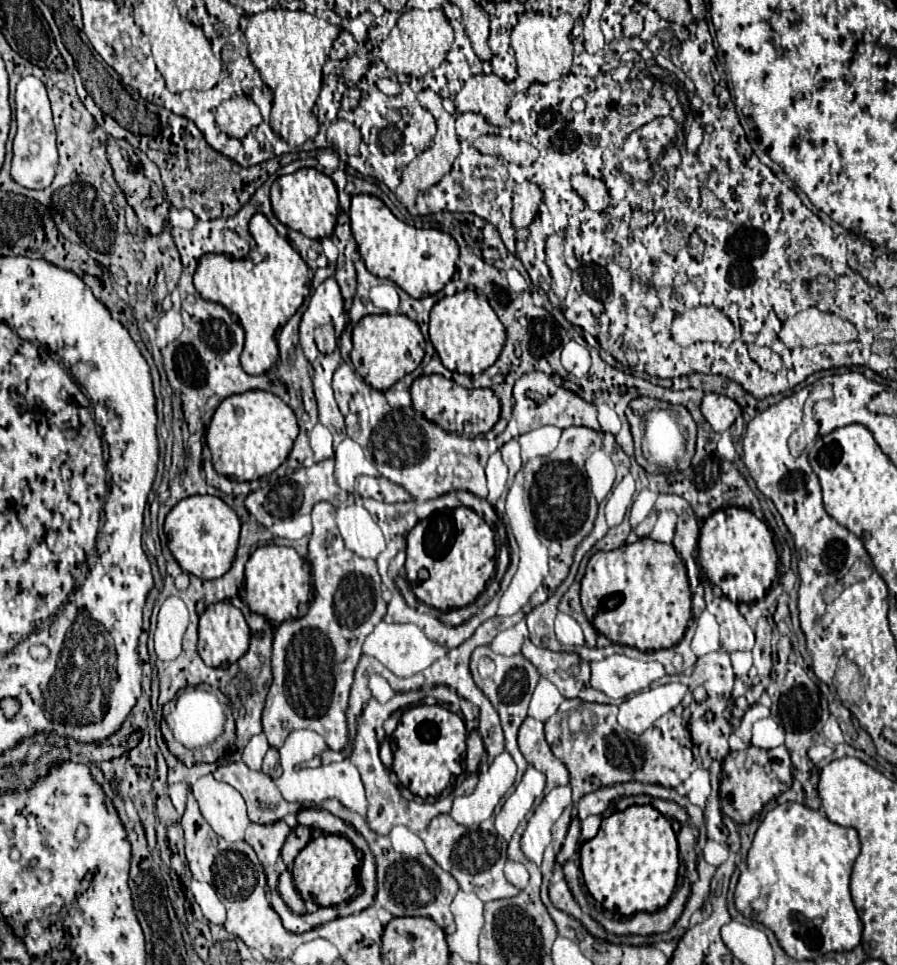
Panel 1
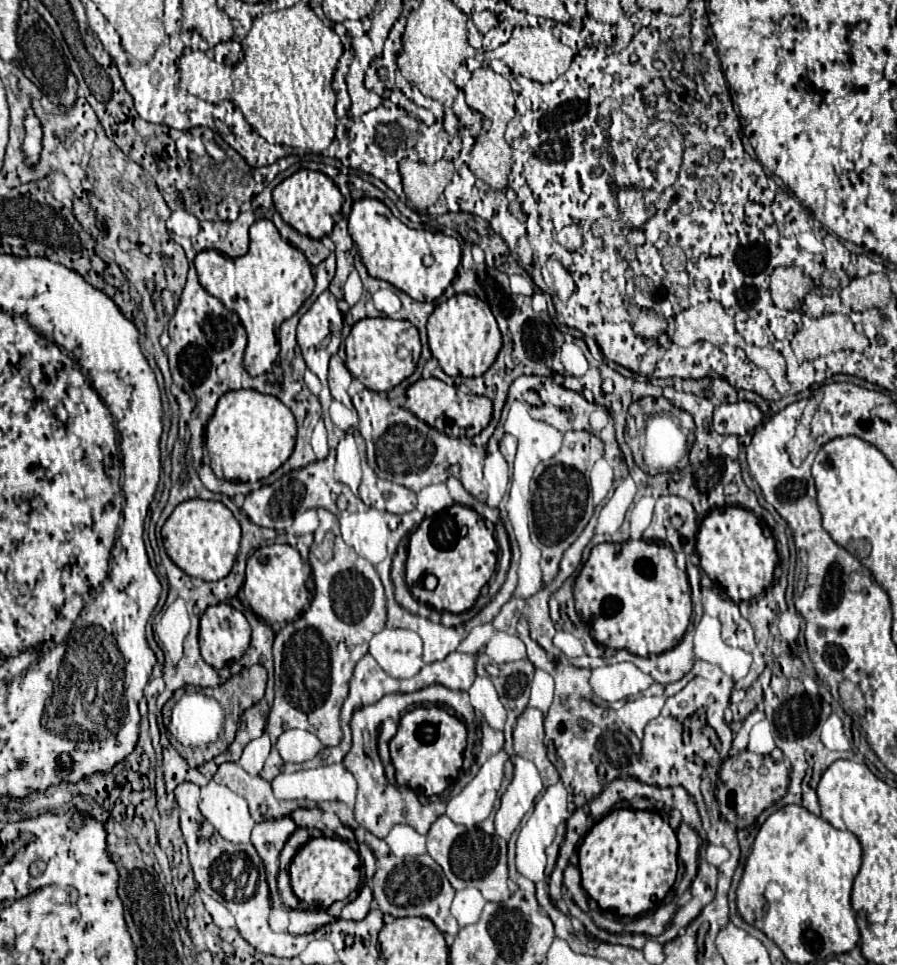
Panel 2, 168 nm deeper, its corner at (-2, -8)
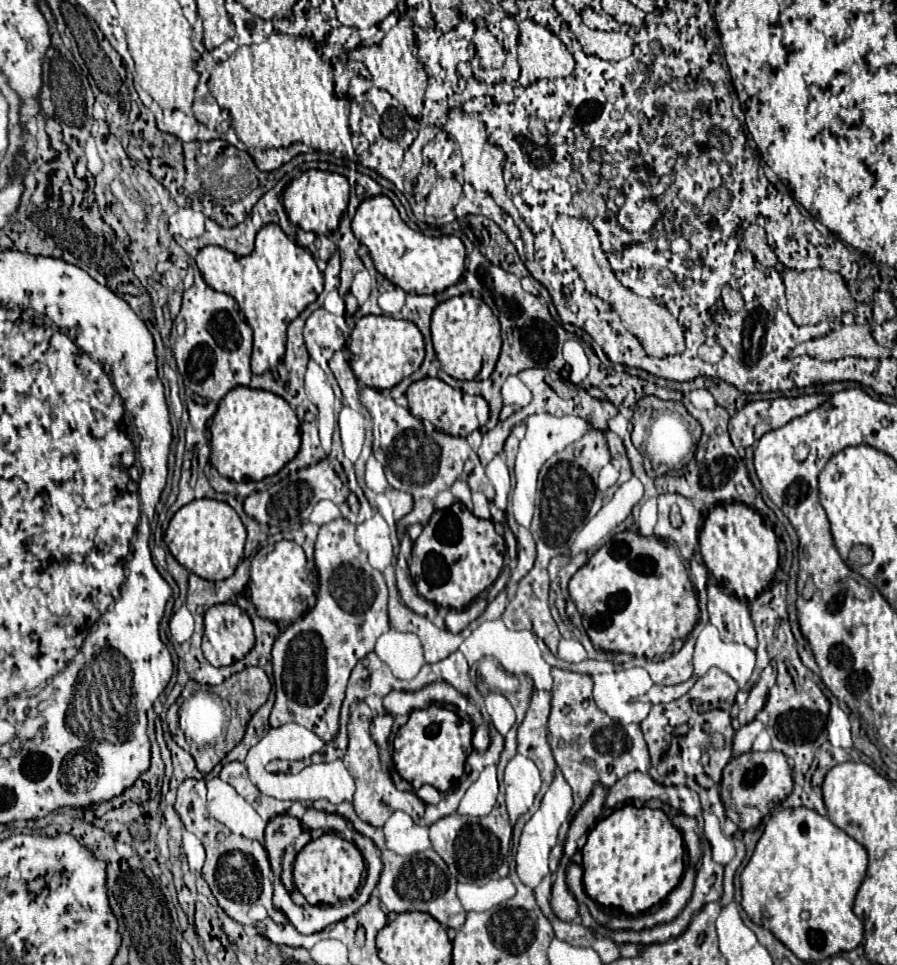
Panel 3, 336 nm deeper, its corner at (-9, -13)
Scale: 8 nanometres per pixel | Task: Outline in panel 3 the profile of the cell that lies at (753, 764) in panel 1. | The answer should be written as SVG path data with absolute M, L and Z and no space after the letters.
M776 750L768 752L746 752L740 758L732 758L722 772L722 802L726 816L740 828L752 830L762 818L792 792L792 768L784 754Z

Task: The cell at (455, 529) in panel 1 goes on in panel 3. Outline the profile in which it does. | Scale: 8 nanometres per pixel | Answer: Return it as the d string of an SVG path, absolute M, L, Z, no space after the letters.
M456 502L446 510L436 510L424 526L412 548L410 574L420 596L442 608L464 610L494 584L502 564L504 538L496 534L494 524L490 520L476 518L464 504Z

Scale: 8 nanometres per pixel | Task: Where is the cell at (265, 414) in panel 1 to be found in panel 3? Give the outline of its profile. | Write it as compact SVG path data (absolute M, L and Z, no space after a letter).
M238 386L230 390L210 424L210 464L234 482L260 482L278 474L300 448L300 422L290 404L266 390Z

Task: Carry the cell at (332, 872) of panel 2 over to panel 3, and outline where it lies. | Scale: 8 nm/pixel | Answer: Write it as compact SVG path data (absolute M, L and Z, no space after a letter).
M330 832L330 834L322 834L318 840L308 842L298 852L294 862L294 884L310 904L334 906L352 898L358 892L364 870L366 864L360 850L352 842Z

